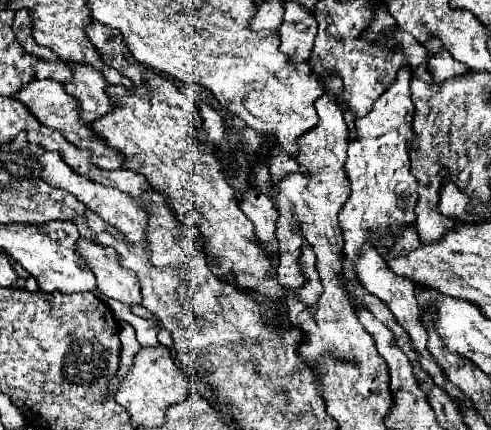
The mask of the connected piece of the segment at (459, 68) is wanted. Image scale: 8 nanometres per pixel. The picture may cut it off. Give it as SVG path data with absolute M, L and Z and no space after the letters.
M431 40L425 44L429 58L427 66L429 72L435 76L435 80L447 80L447 76L457 76L459 72L467 72L469 68L457 60L451 58L451 54L443 48L439 48L439 40Z

